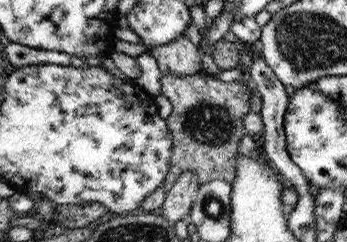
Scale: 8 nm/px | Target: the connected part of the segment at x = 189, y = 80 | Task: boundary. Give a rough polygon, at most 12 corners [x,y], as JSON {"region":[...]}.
{"region":[[162,74],[172,104],[167,192],[238,177],[251,92],[211,75]]}

